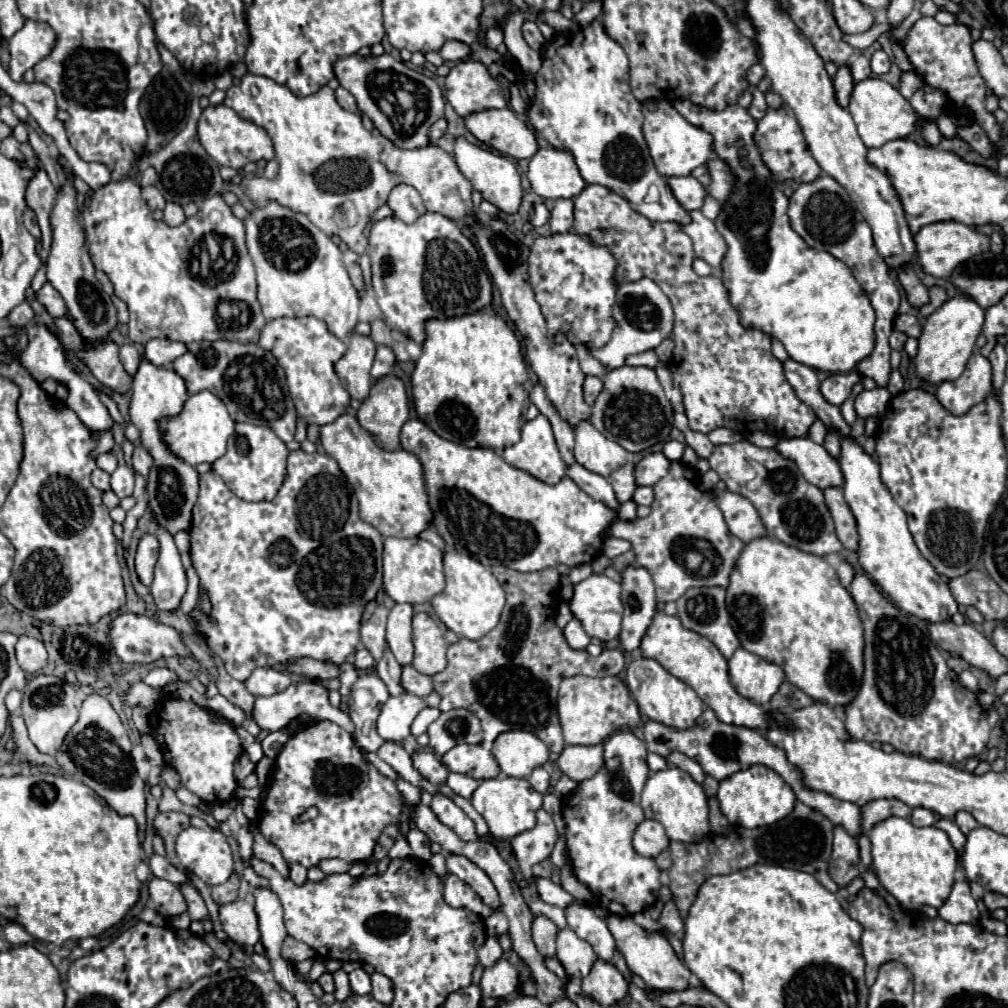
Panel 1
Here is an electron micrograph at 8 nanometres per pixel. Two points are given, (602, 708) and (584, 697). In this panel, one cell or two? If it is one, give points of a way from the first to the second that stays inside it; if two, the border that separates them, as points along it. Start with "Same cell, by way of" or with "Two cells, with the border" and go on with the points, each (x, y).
Same cell, by way of (593, 707)

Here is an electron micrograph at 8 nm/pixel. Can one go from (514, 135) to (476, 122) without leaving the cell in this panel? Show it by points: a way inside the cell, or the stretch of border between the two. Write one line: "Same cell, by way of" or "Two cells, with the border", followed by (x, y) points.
Same cell, by way of (495, 124)

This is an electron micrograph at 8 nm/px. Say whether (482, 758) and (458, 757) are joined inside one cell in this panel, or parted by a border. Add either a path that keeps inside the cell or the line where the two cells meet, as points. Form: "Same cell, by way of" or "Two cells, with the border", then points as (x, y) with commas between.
Same cell, by way of (472, 757)

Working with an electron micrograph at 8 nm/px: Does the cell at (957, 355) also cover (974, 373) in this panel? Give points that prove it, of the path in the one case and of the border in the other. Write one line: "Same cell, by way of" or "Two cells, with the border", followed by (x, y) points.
Two cells, with the border (938, 386), (946, 381), (958, 379), (964, 372), (965, 366), (968, 364), (973, 352), (976, 351)

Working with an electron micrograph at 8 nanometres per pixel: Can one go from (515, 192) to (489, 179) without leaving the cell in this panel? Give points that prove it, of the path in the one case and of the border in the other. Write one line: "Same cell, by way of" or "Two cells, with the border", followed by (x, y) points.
Same cell, by way of (497, 177)

